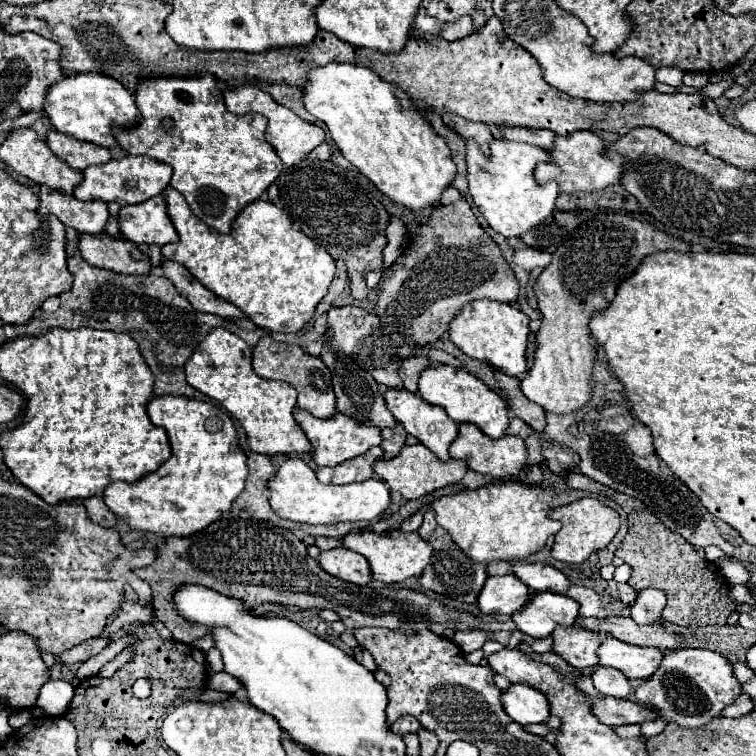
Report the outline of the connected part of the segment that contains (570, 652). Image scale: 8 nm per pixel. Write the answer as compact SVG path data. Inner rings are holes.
M579 624L553 630L553 650L575 668L595 668L599 664L597 648L611 634L593 632Z

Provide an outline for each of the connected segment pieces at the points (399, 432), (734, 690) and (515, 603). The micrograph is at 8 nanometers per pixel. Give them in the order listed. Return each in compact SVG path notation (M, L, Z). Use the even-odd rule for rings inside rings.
M397 424L395 428L383 430L383 442L381 442L381 448L385 450L383 458L393 458L393 456L397 456L397 452L399 452L401 446L405 444L405 438L407 438L407 432L405 432L403 424Z
M701 648L667 652L659 664L659 672L635 690L639 704L653 708L657 714L667 718L667 722L675 722L683 728L705 726L715 716L719 716L727 704L733 704L739 694L741 684L733 676L731 662L717 652Z
M515 574L489 576L477 604L483 614L513 614L531 598L529 586Z

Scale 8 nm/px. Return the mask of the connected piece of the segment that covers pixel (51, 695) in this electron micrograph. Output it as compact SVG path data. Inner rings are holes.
M49 680L41 686L37 702L29 708L29 712L41 710L45 716L63 716L67 712L69 702L73 698L73 684L63 680Z

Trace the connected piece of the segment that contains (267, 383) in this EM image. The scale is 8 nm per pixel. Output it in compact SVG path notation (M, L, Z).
M225 328L213 330L187 360L185 376L195 390L217 400L229 414L233 414L233 418L243 426L247 444L253 452L267 456L311 452L305 432L293 420L293 406L297 400L295 388L287 382L257 376L251 368L251 348L239 336Z

